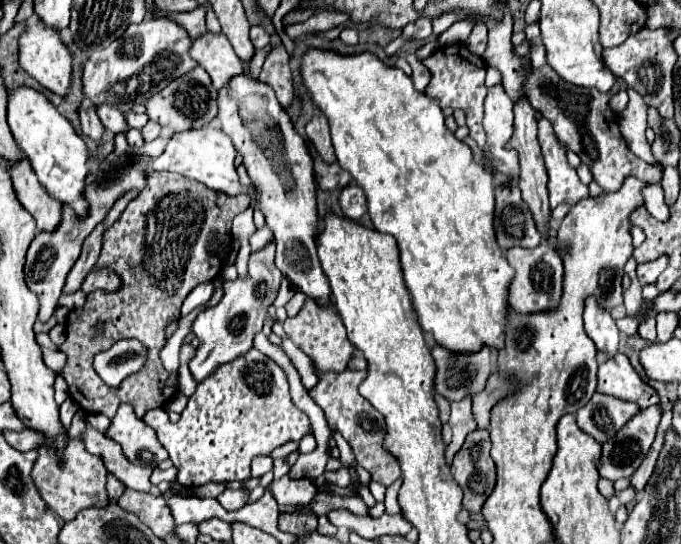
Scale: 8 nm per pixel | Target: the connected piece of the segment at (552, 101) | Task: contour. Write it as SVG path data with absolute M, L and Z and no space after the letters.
M508 6L504 9L502 21L494 23L488 17L480 17L490 29L490 39L486 47L484 61L490 67L496 67L502 73L502 85L512 101L518 101L520 97L528 97L536 111L540 111L554 127L554 133L558 139L568 145L570 151L574 151L584 165L592 171L594 181L608 193L618 191L626 175L634 175L636 179L644 183L657 183L662 178L662 166L654 163L646 163L638 159L628 147L624 137L620 135L618 123L614 123L612 117L606 117L606 107L610 107L610 97L624 87L622 79L616 79L616 85L610 93L600 93L590 87L576 87L566 83L556 75L556 71L550 65L544 65L540 71L534 71L530 67L528 73L524 73L522 59L512 53L512 15Z

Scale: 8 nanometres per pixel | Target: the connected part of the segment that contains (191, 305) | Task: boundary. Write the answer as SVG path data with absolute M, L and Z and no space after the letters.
M204 283L204 285L194 287L194 291L190 291L190 295L182 303L182 311L180 311L182 317L186 317L192 309L198 309L198 307L206 305L210 301L212 293L214 293L214 285L212 283Z

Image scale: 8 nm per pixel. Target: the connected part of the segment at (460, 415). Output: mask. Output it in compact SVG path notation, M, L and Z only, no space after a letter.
M466 397L458 403L450 403L450 427L452 427L452 443L446 447L444 455L446 455L446 463L452 463L454 453L462 447L464 439L468 433L472 433L476 429L476 423L472 419L472 399Z

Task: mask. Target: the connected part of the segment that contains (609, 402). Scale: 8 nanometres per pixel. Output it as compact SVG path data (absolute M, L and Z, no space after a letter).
M596 393L590 403L576 413L576 419L578 425L602 445L610 441L638 411L640 409L634 403Z

